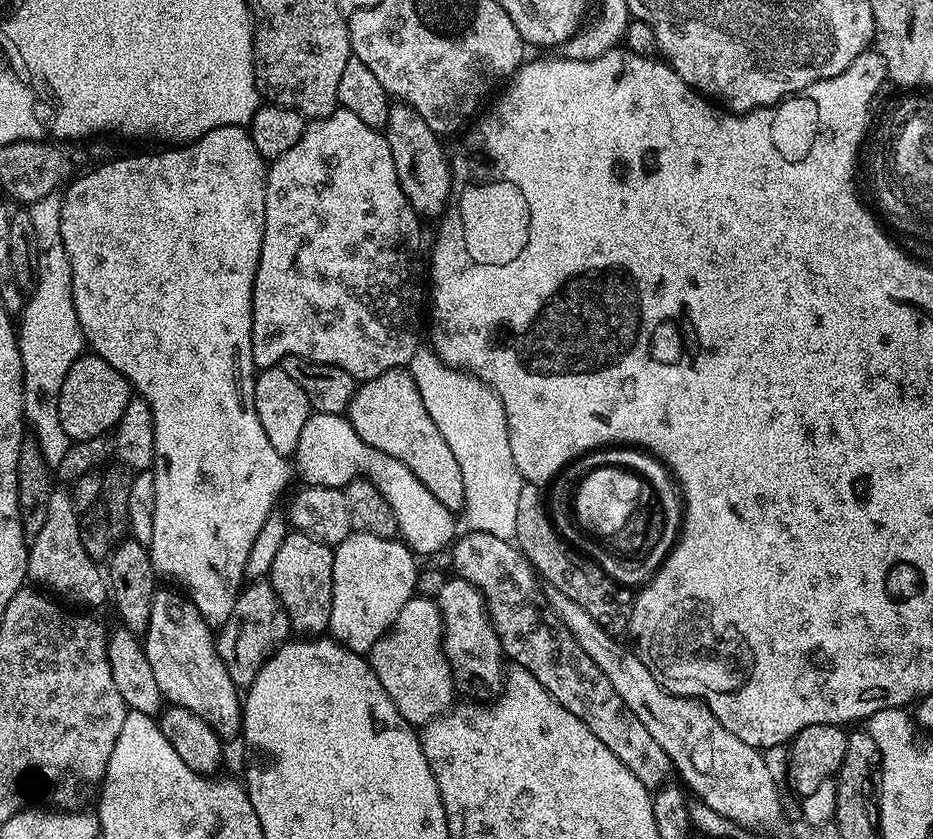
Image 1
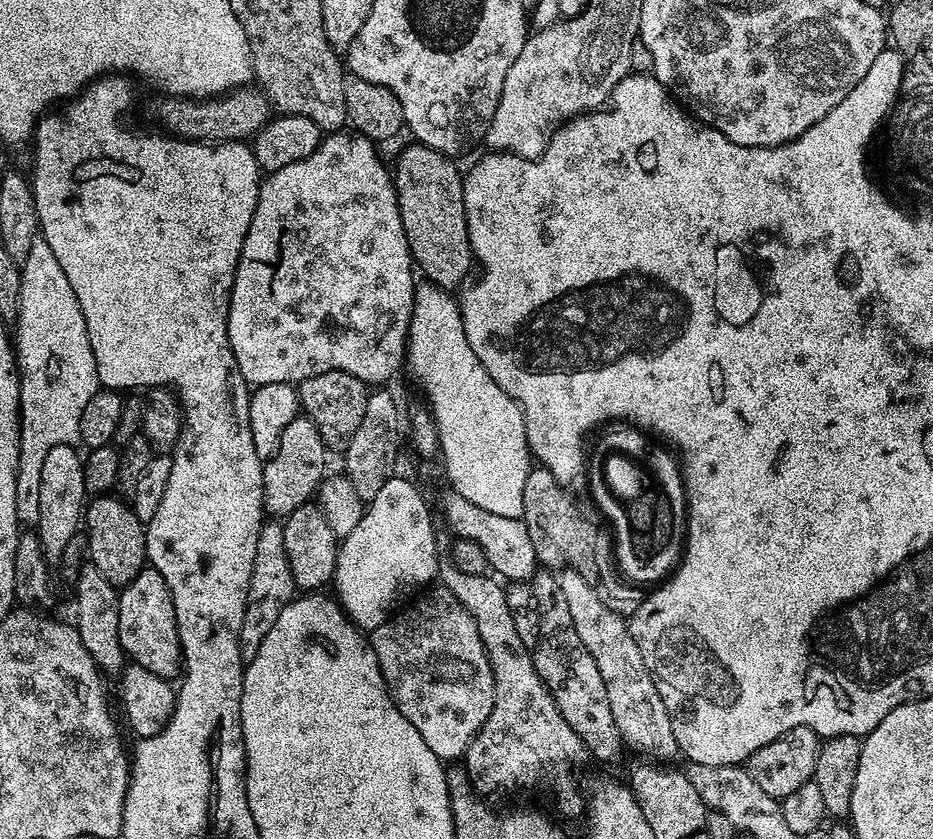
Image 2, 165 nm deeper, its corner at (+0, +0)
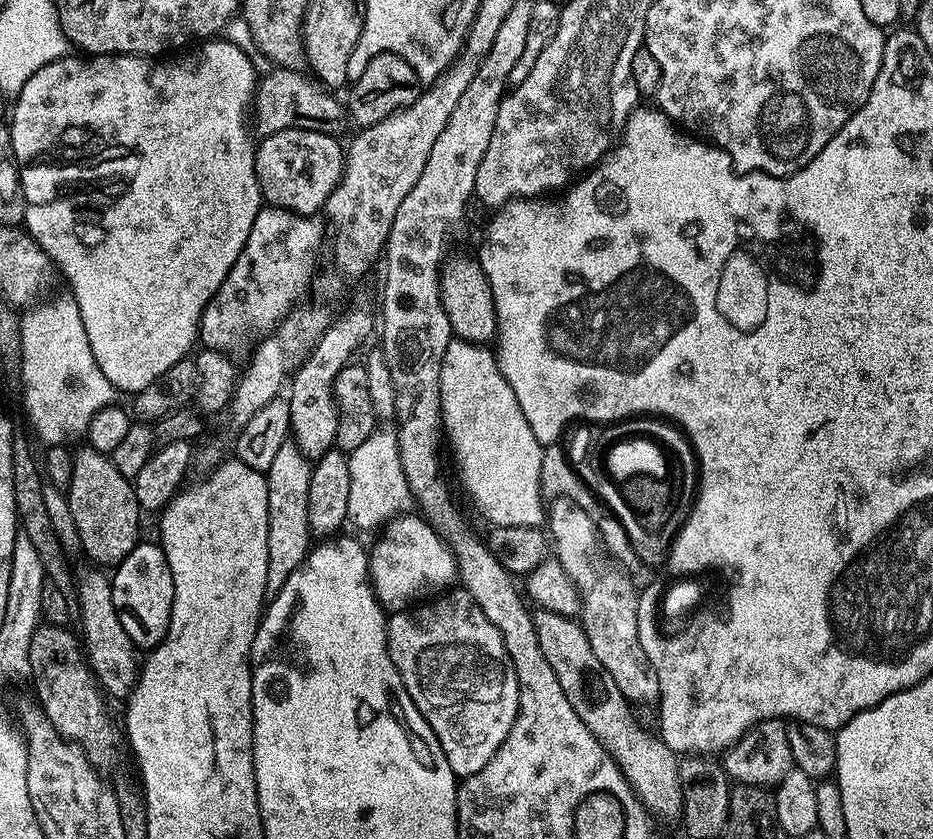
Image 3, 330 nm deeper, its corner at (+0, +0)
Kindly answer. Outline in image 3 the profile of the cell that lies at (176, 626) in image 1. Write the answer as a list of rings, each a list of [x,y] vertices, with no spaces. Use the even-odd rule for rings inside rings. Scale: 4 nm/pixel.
[[[141,542],[134,550],[130,550],[130,554],[126,554],[122,563],[115,565],[113,572],[116,573],[111,573],[110,583],[118,622],[122,622],[126,634],[130,634],[137,649],[151,650],[158,647],[168,633],[174,602],[174,578],[170,574],[164,549],[156,542]]]

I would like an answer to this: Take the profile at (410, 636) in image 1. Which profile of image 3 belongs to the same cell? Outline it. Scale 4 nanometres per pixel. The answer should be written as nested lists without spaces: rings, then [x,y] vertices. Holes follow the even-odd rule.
[[[448,590],[427,602],[417,603],[411,608],[405,608],[402,612],[394,612],[388,616],[388,653],[394,666],[398,666],[398,674],[402,674],[406,694],[410,694],[414,706],[418,706],[418,710],[422,714],[422,718],[426,718],[430,730],[434,730],[434,734],[442,746],[442,754],[446,754],[446,762],[450,762],[452,773],[458,778],[478,774],[478,770],[482,770],[482,766],[486,766],[486,762],[490,762],[490,758],[494,758],[494,750],[498,750],[498,746],[502,746],[506,734],[510,734],[510,726],[514,726],[514,718],[518,714],[518,698],[520,697],[518,674],[514,674],[514,662],[510,662],[510,654],[506,654],[502,634],[498,634],[494,622],[490,622],[490,618],[486,618],[486,614],[482,614],[482,606],[478,606],[478,602],[474,602],[474,598],[470,598],[468,592]]]

